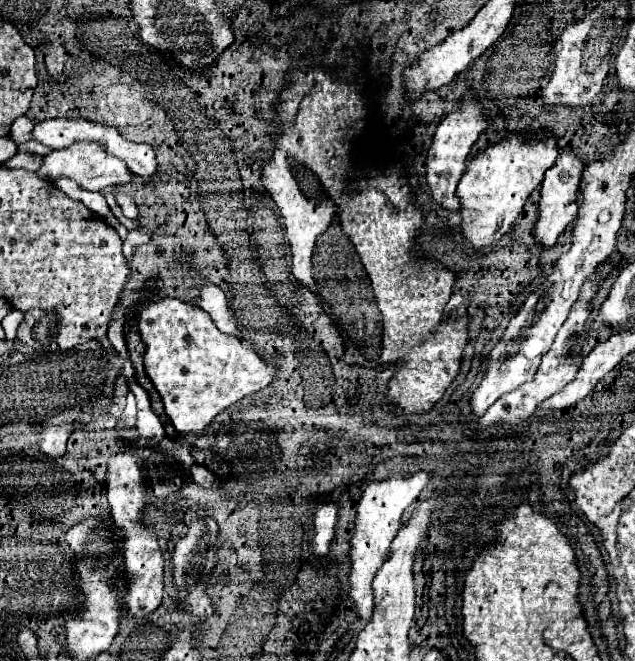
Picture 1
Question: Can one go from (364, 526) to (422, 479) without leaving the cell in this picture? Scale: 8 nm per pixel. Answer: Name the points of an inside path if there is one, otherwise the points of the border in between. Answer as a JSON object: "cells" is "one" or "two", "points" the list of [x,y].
{"cells":"one","points":[[385,511]]}

